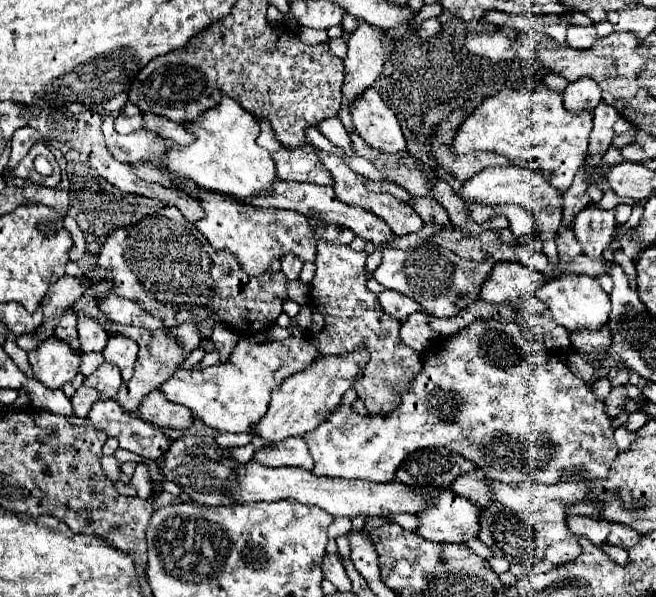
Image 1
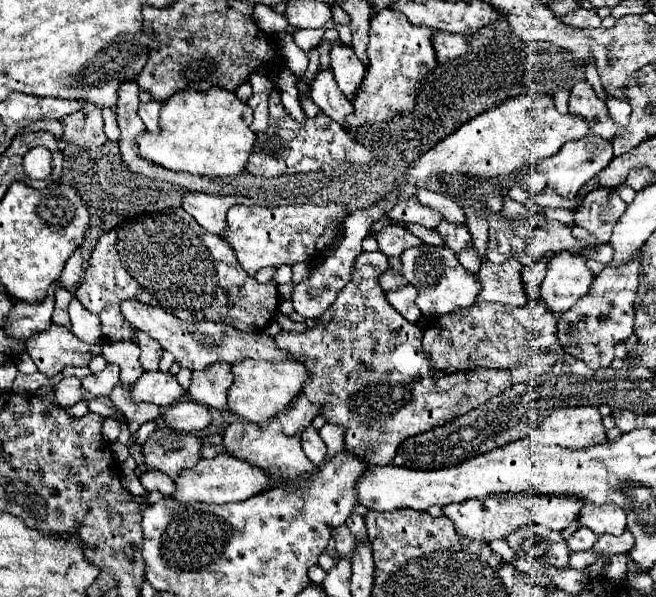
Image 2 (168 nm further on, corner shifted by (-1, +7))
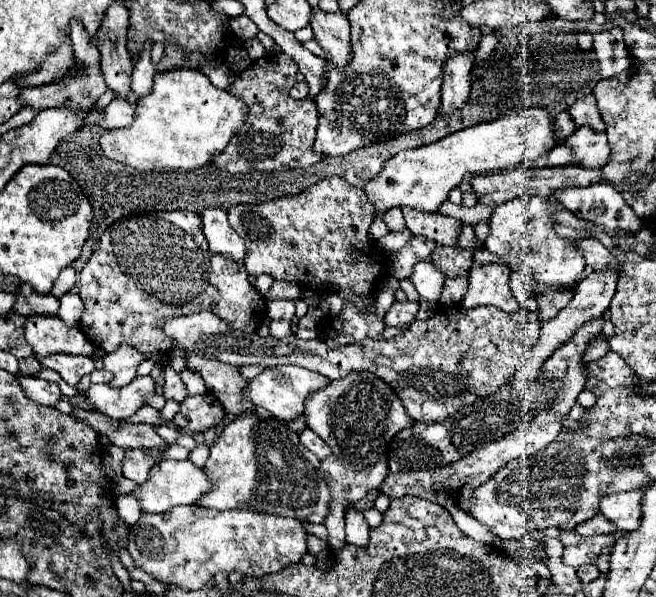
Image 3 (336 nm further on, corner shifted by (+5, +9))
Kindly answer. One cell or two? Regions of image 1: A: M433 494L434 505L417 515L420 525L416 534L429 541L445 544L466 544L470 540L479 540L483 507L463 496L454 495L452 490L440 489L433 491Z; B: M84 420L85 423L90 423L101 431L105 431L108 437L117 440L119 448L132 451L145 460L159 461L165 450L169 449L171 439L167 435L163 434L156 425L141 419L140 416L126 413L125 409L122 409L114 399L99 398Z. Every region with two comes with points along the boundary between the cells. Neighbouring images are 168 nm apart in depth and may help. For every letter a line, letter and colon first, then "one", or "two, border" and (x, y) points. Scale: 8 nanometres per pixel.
A: one
B: one

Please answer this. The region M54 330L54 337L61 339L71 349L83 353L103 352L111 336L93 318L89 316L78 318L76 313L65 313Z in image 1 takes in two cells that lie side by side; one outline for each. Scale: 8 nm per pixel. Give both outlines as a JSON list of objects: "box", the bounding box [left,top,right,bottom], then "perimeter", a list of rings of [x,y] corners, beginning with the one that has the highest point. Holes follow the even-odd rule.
[{"box":[54,313,80,350],"perimeter":[[[65,313],[57,325],[55,325],[54,337],[58,337],[73,350],[80,350],[80,341],[77,332],[76,313]]]},{"box":[76,316,111,352],"perimeter":[[[89,316],[79,317],[76,328],[80,341],[80,352],[103,352],[111,335],[99,322]]]}]

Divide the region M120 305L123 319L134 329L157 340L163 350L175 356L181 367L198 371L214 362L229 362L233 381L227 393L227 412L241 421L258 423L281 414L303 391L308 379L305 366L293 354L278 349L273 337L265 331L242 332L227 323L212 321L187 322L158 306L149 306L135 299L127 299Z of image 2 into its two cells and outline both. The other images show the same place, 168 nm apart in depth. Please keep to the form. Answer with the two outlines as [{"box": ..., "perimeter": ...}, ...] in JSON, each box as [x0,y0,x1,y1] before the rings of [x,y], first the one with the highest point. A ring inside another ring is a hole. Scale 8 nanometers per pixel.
[{"box":[121,299,295,371],"perimeter":[[[127,299],[121,302],[121,312],[123,319],[128,321],[134,329],[145,332],[146,335],[159,342],[159,346],[175,356],[176,362],[183,368],[190,371],[206,369],[209,364],[223,361],[233,364],[242,361],[244,358],[254,360],[275,361],[277,359],[295,360],[293,354],[286,350],[280,350],[275,346],[273,337],[265,331],[242,332],[228,326],[227,323],[217,323],[212,321],[187,322],[176,318],[174,314],[158,306],[149,306],[135,299]]]},{"box":[227,358,308,422],"perimeter":[[[244,358],[231,364],[231,371],[233,381],[227,393],[227,412],[245,422],[263,422],[283,413],[296,395],[303,391],[305,380],[308,379],[305,366],[297,358],[275,361]]]}]

